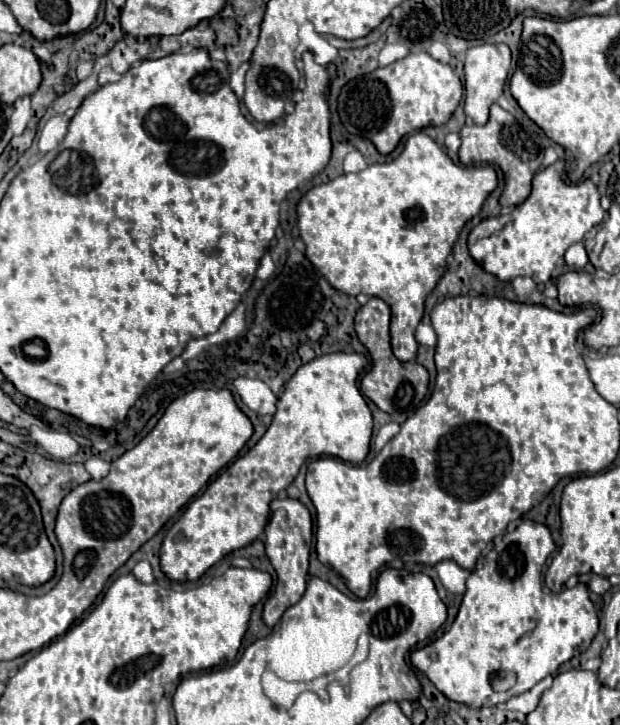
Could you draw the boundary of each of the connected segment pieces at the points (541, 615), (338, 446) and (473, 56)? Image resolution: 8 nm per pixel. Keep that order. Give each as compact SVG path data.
M529 519L521 521L515 531L497 539L495 547L485 555L483 567L467 577L467 591L451 629L423 649L413 651L411 665L425 673L447 699L469 707L483 707L507 703L511 697L529 691L543 677L555 675L559 665L571 657L583 653L599 631L599 617L589 599L589 589L583 583L555 595L547 595L541 589L542 570L555 549L551 531Z
M331 353L297 369L277 401L277 411L263 439L223 469L167 531L161 545L161 569L171 581L197 581L225 555L253 543L265 531L269 503L281 489L293 483L301 465L311 455L331 455L349 463L363 463L373 431L371 411L357 387L365 365L365 355Z
M485 43L485 45L475 45L471 49L467 49L467 53L465 53L465 125L467 123L485 125L489 119L489 107L495 103L517 117L525 115L512 97L510 90L504 89L508 86L511 61L511 51L503 43L499 43L499 45Z

